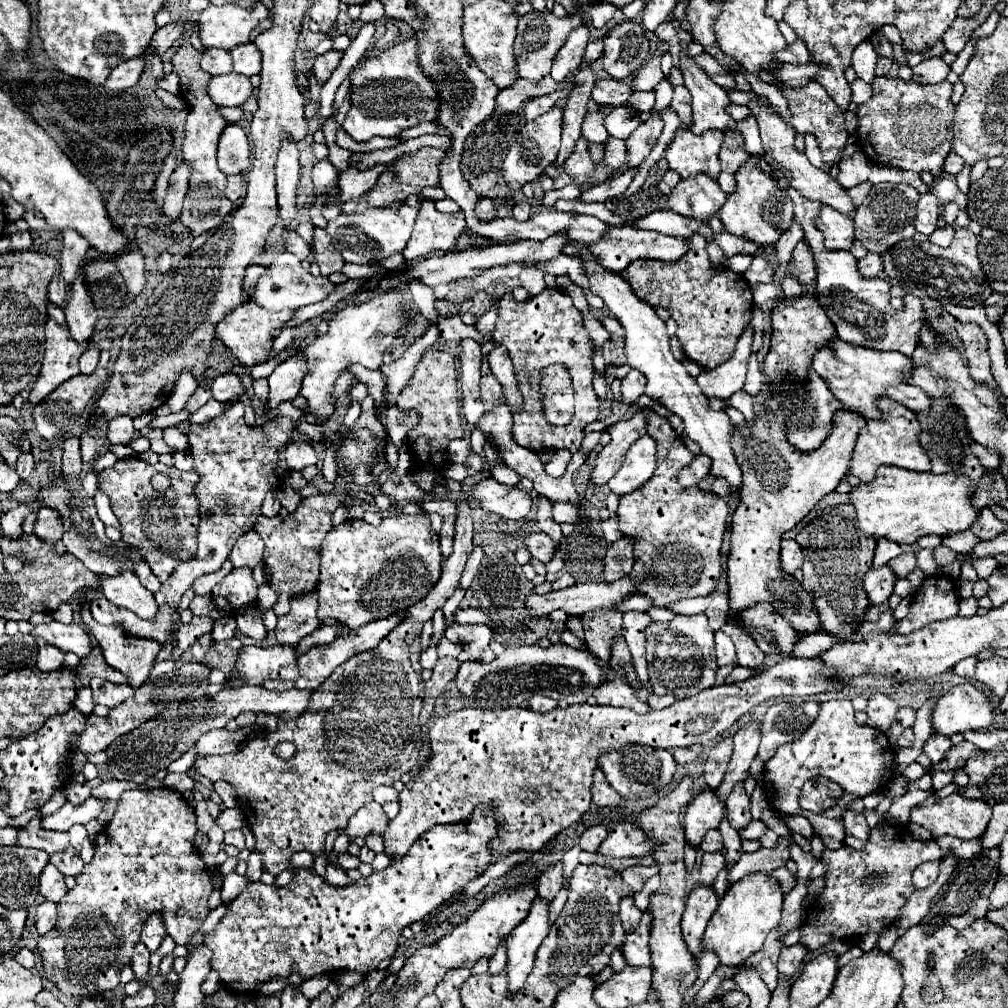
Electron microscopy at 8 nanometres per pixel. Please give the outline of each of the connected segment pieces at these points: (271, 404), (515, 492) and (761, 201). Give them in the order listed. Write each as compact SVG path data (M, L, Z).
M303 354L291 356L285 362L281 362L267 378L269 380L267 410L275 410L281 402L291 402L299 394L305 372L307 372L307 366L303 360Z
M485 478L473 488L473 496L487 512L499 514L507 520L525 520L531 512L533 498L517 486L499 484L495 478Z
M751 156L747 160L747 164L743 164L735 172L735 180L737 180L735 192L727 196L727 202L719 210L719 218L731 234L745 236L753 242L771 246L789 228L789 224L793 220L793 202L783 192L785 188L789 188L787 176L779 168L769 174L763 168L759 168L757 162L759 162L759 158Z

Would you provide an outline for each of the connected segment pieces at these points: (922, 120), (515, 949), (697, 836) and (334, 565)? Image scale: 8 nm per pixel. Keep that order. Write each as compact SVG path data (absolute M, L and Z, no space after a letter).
M875 78L871 100L857 108L857 118L859 118L857 134L859 134L861 150L869 156L869 160L883 166L895 166L895 168L913 170L913 172L927 170L927 172L933 172L935 178L941 176L945 156L953 148L951 128L953 128L955 106L951 102L951 96L953 96L953 84L947 80L921 86L913 80L903 82L901 78Z
M535 898L529 910L529 916L513 928L509 938L505 940L507 946L507 978L509 978L509 996L515 994L523 984L525 978L533 970L537 948L541 946L543 938L549 934L549 902L543 898Z
M711 790L701 792L695 800L689 802L685 812L685 842L693 848L701 848L701 840L707 830L719 828L719 822L725 814L725 804L717 800L717 796Z
M427 514L387 518L379 526L347 520L333 528L321 544L317 616L333 618L349 628L387 618L427 596L441 576L441 562L439 540L431 534Z

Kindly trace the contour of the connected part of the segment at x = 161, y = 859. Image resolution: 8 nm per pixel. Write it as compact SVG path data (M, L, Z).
M153 788L127 790L121 794L113 820L99 832L95 840L93 860L75 876L75 888L71 888L57 904L59 920L55 928L37 942L37 952L43 958L45 978L53 982L61 994L85 1000L85 996L115 990L121 984L119 974L123 966L131 962L133 948L140 941L144 922L155 912L161 914L167 934L177 944L185 946L189 942L191 934L199 930L209 914L207 898L213 892L211 872L203 864L201 854L193 844L195 834L195 812L179 792L169 788Z

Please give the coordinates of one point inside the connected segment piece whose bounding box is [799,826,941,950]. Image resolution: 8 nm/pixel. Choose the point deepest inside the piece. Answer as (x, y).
(864, 889)

